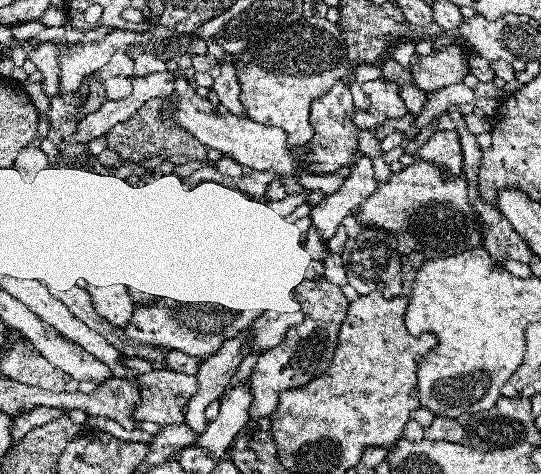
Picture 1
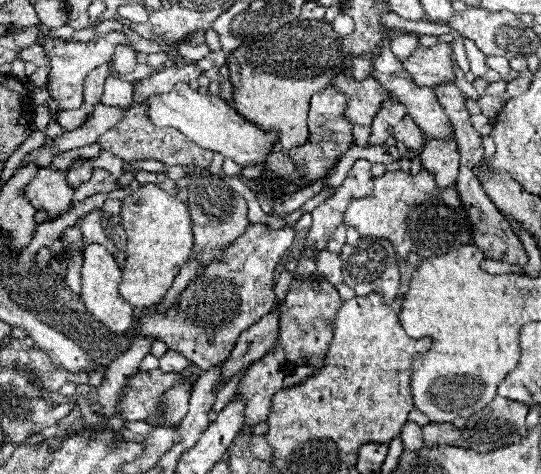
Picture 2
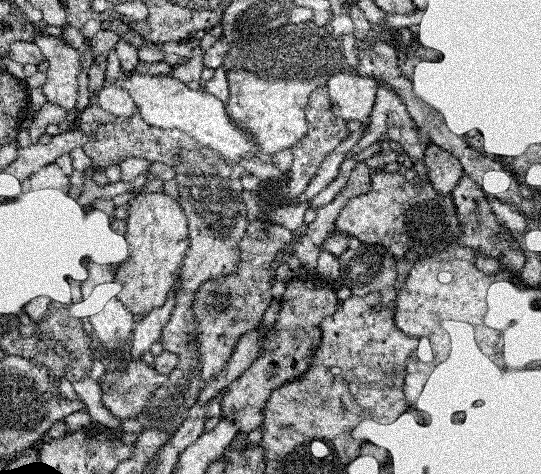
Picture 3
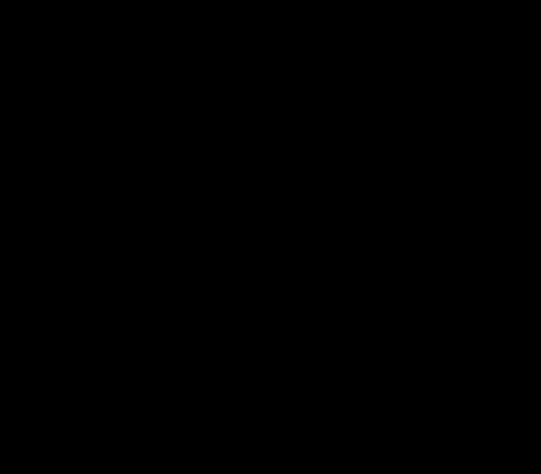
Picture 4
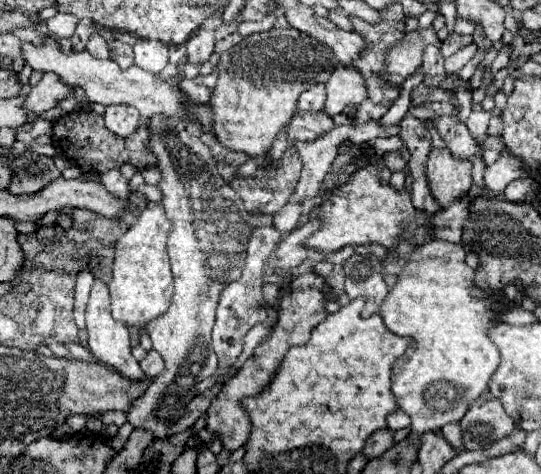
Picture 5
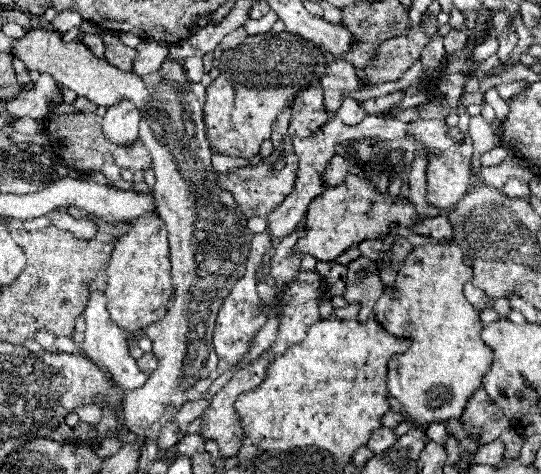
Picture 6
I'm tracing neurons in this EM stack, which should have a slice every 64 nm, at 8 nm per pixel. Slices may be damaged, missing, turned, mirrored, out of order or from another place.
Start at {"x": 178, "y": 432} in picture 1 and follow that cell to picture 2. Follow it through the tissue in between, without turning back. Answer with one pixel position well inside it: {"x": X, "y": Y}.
{"x": 160, "y": 441}

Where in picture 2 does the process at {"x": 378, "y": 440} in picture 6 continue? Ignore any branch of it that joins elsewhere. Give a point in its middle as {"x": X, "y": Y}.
{"x": 372, "y": 455}

